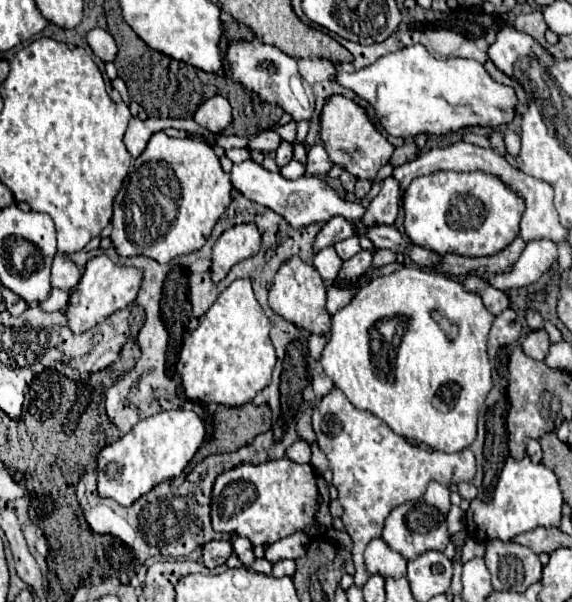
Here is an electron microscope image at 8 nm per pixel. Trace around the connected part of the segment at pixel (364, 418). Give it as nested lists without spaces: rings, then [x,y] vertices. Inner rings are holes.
[[[332,389],[314,407],[312,427],[318,437],[318,447],[330,461],[332,485],[338,489],[338,501],[344,507],[344,529],[350,537],[354,537],[352,561],[356,565],[356,585],[364,585],[368,579],[364,549],[368,541],[382,535],[384,521],[394,507],[418,499],[430,481],[438,481],[448,487],[450,483],[472,481],[476,473],[474,453],[470,449],[448,455],[412,445],[404,437],[396,435],[376,415],[354,407],[340,389]]]

